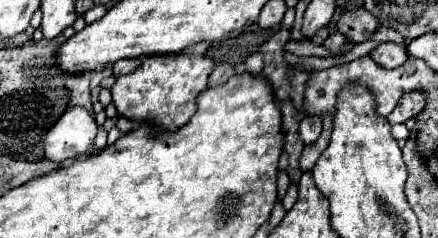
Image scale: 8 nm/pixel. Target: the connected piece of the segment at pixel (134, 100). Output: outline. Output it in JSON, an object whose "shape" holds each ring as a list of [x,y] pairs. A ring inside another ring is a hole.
{"shape":[[[166,54],[148,56],[134,72],[118,76],[110,88],[112,100],[120,116],[140,122],[156,122],[166,130],[184,126],[196,112],[196,96],[206,88],[208,76],[214,70],[214,62],[208,56],[194,54]]]}

